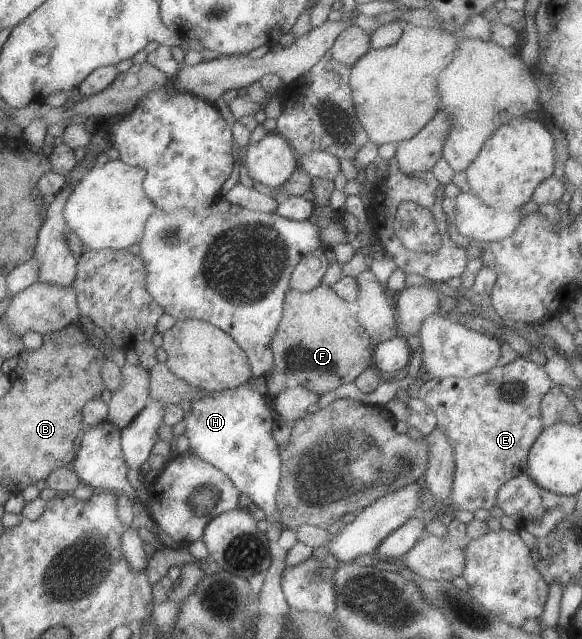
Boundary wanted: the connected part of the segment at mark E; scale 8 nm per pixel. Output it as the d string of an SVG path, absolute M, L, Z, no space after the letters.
M517 355L511 362L503 366L493 366L491 370L475 374L471 378L429 378L415 389L413 394L435 414L437 428L443 430L447 442L453 448L454 474L447 510L472 513L479 508L489 510L495 505L499 487L527 470L529 447L543 428L539 412L541 398L552 386L553 382L547 376L544 366Z

